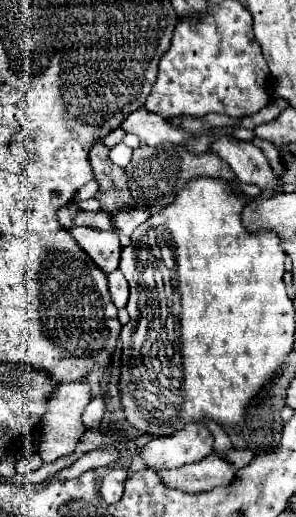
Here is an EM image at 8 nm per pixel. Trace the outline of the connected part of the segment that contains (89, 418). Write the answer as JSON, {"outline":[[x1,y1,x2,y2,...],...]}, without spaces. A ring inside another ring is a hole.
{"outline":[[99,398,91,399,81,416,83,425,86,428,97,429,105,414,105,411,106,407,103,400]]}

